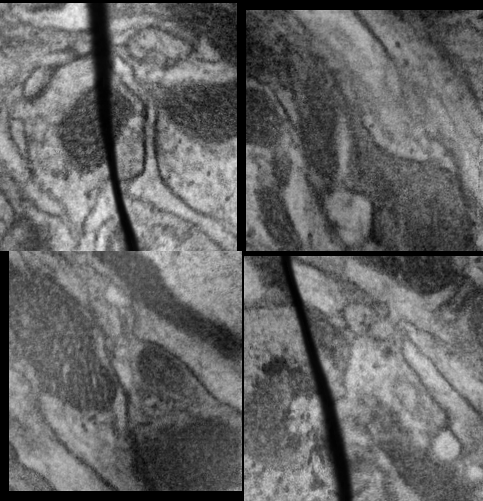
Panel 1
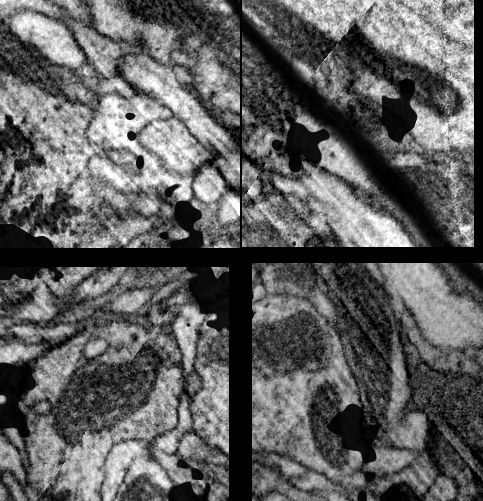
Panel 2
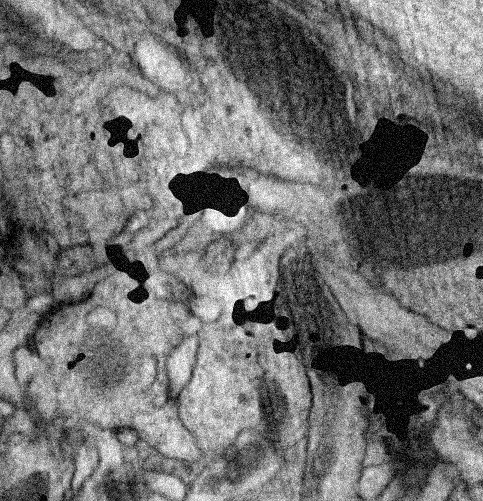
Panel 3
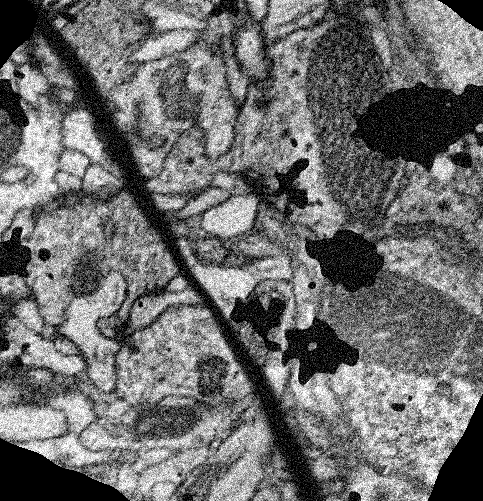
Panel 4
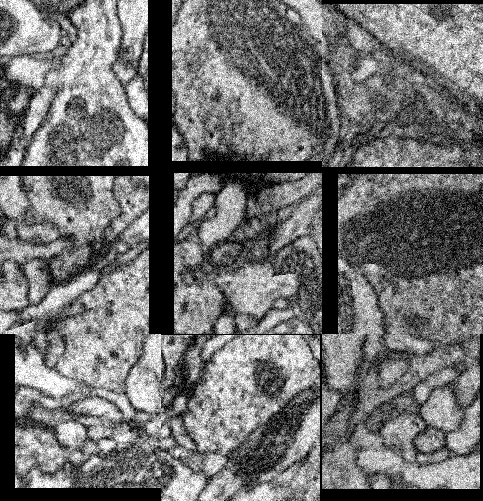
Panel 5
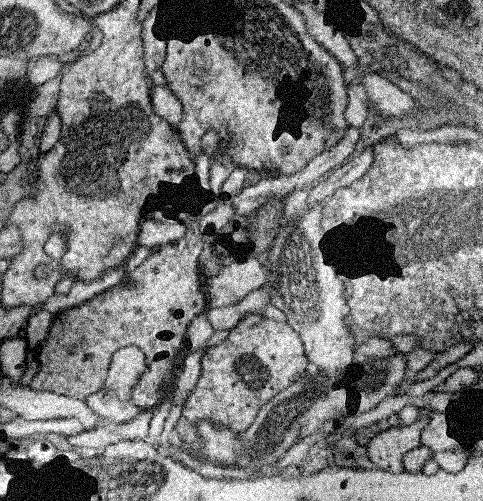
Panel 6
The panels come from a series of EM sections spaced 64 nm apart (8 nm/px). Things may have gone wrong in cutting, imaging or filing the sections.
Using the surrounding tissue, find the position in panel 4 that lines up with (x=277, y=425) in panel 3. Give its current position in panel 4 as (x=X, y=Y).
(x=207, y=406)

